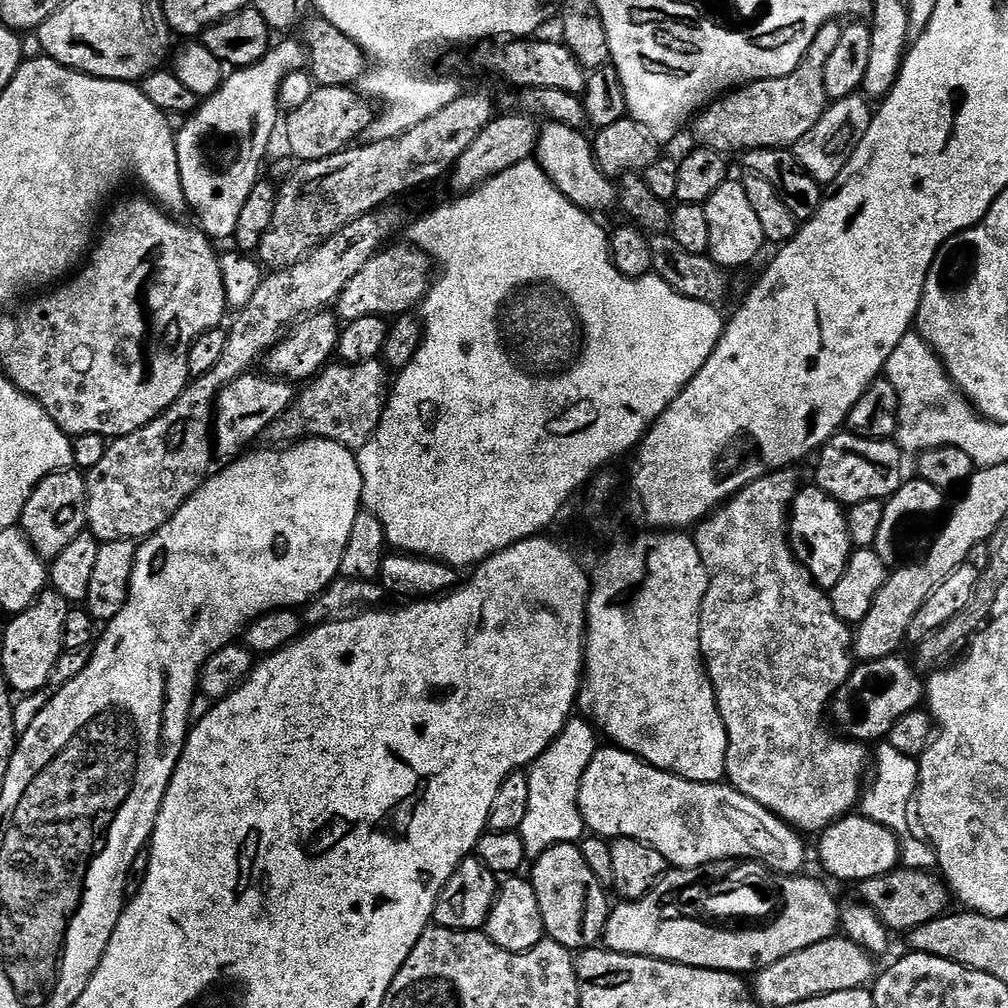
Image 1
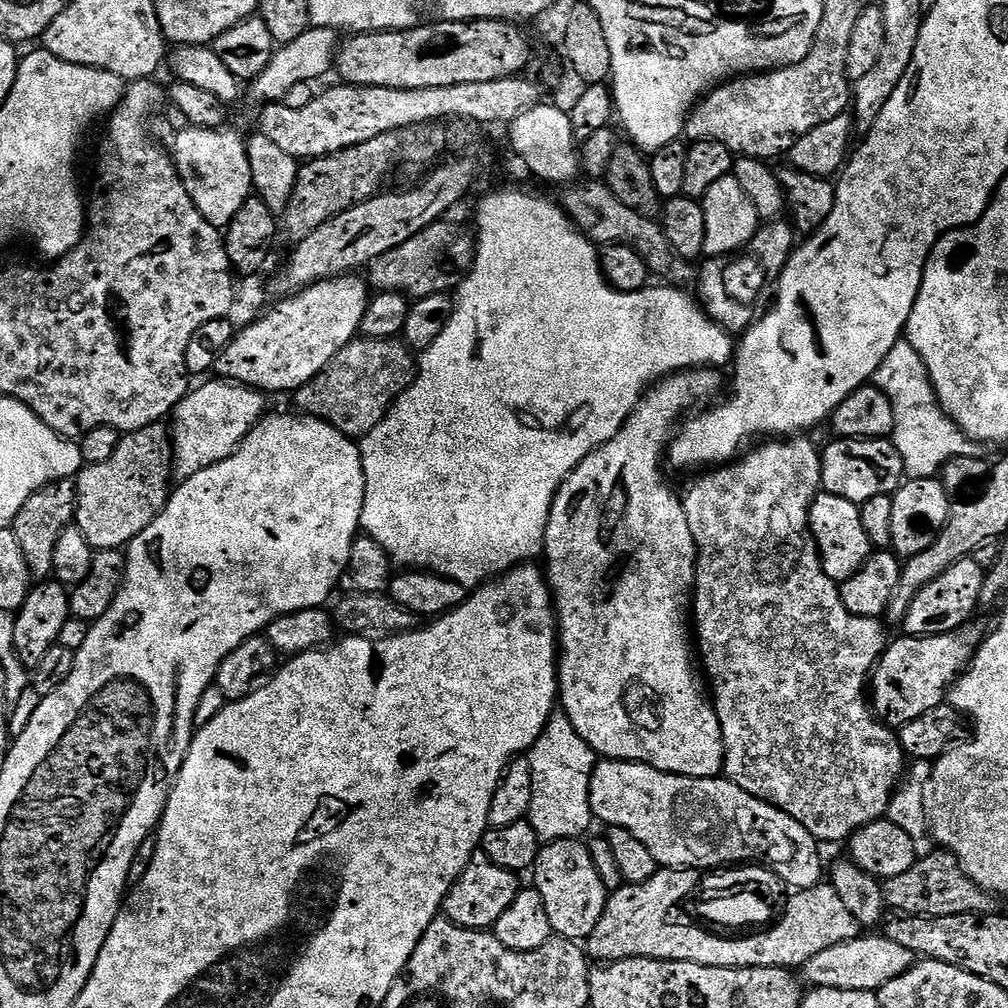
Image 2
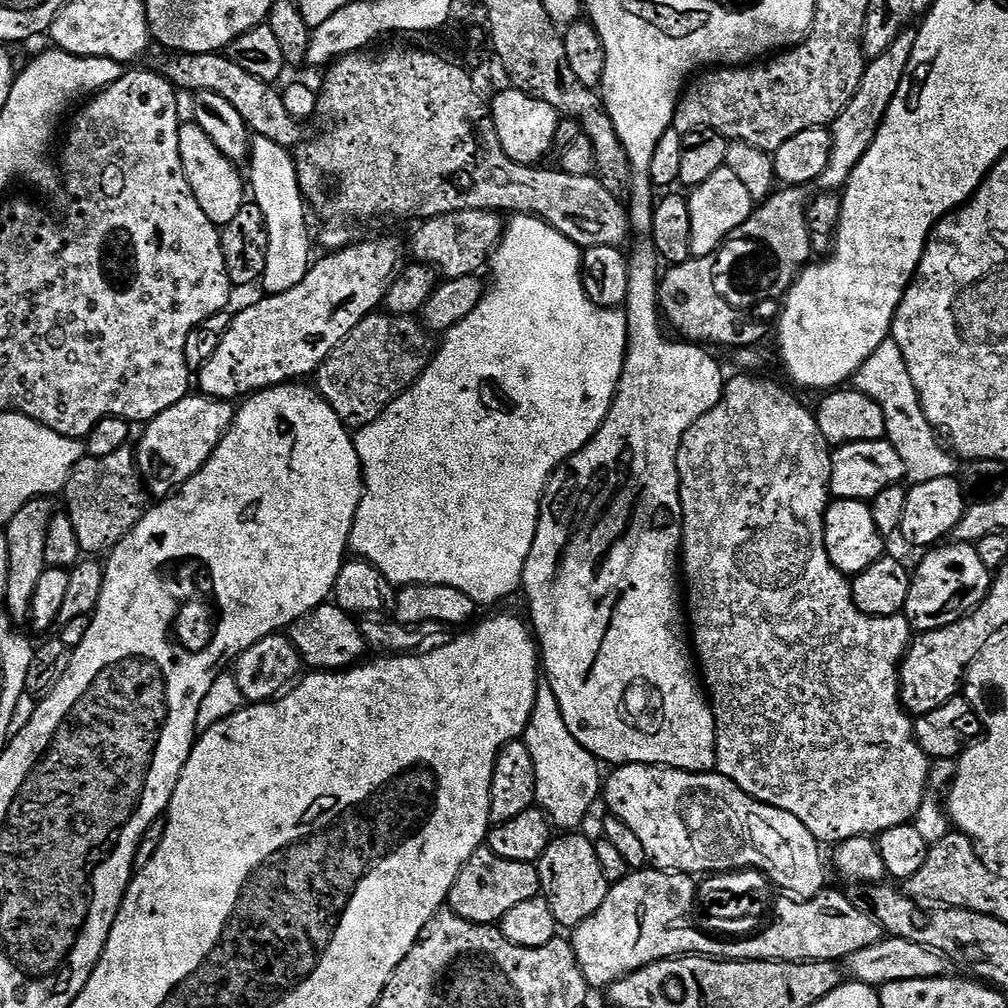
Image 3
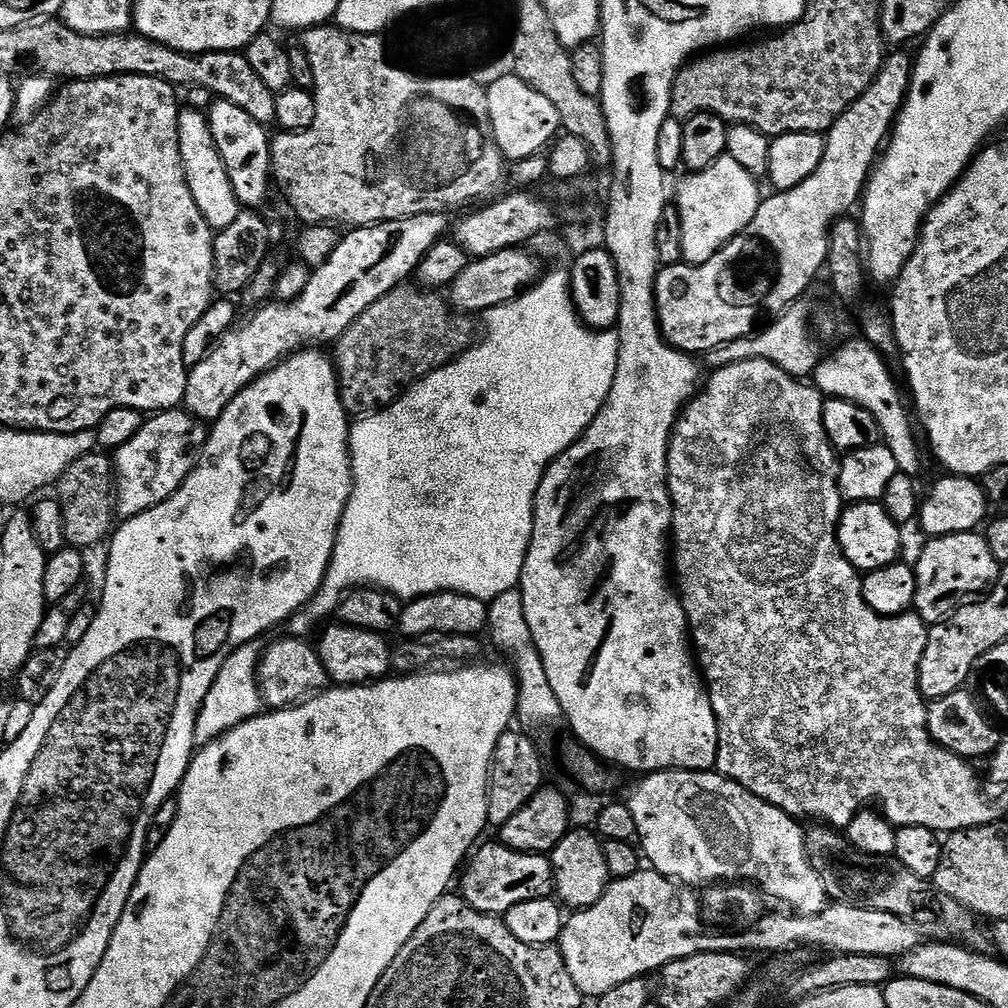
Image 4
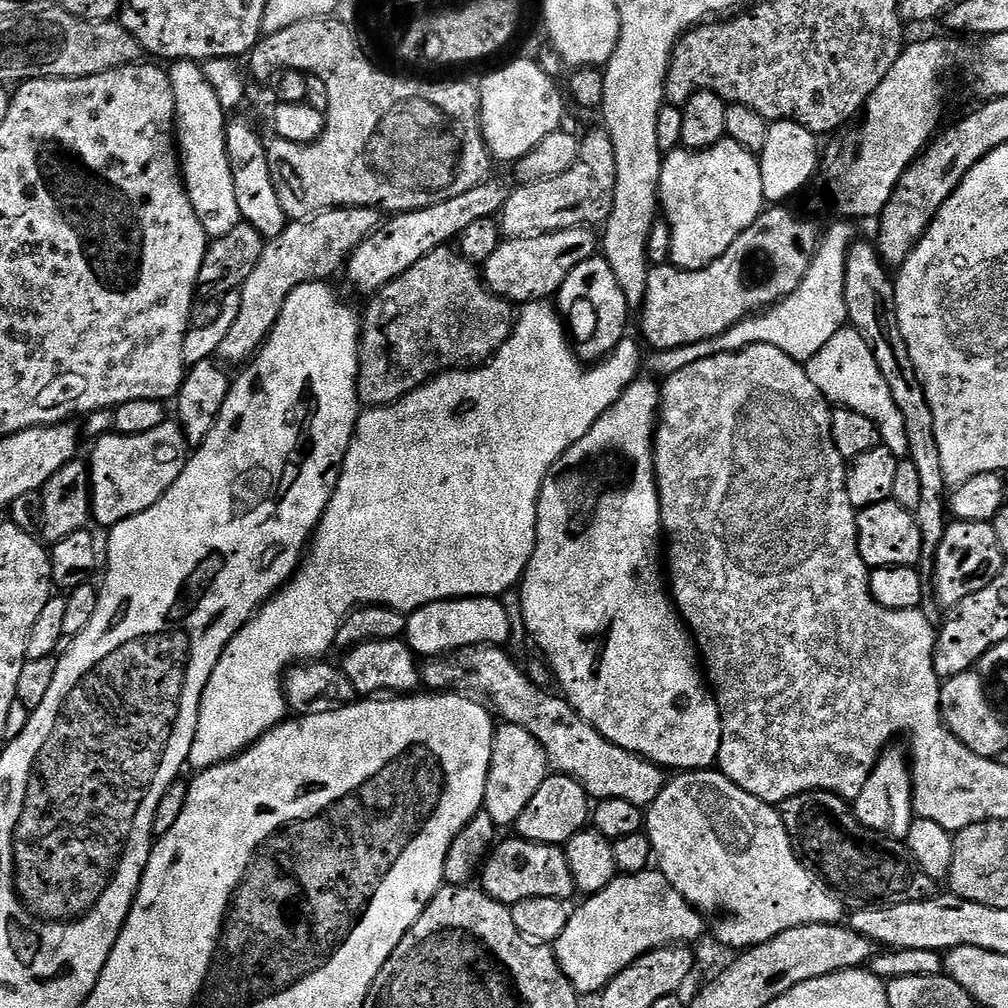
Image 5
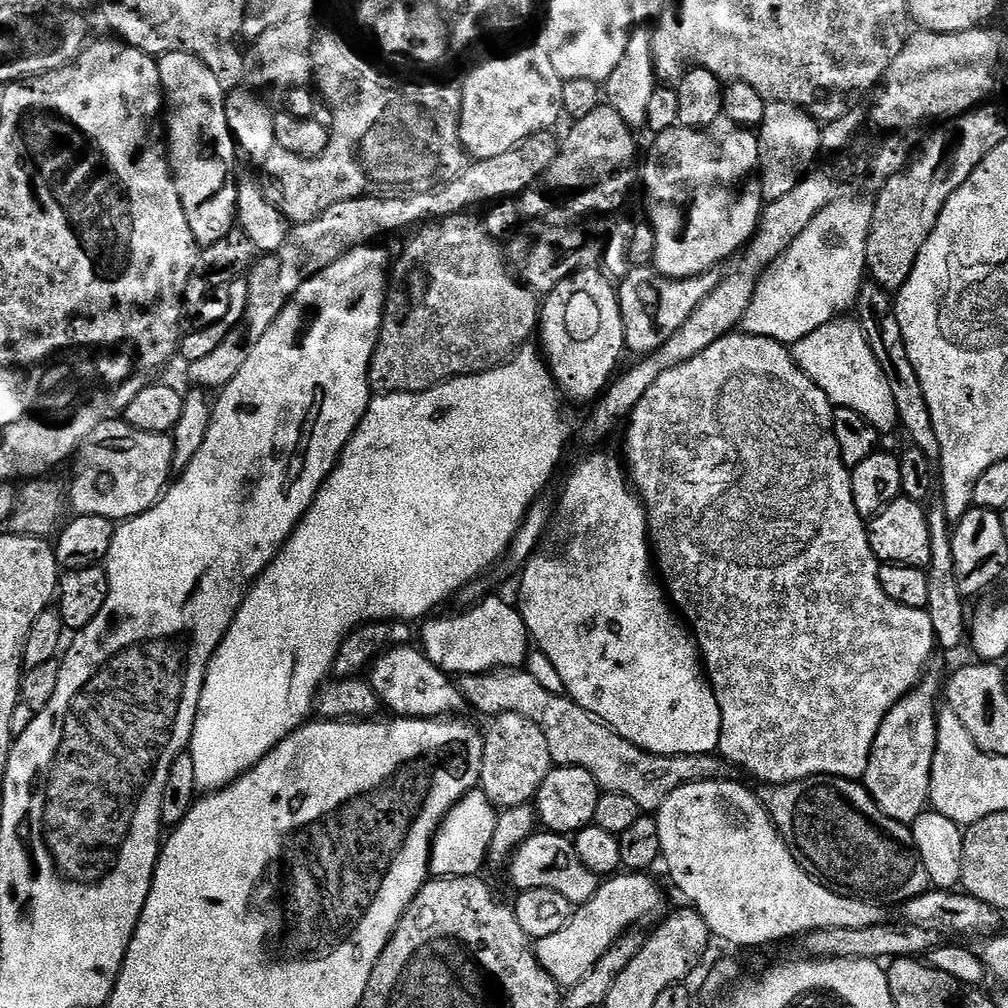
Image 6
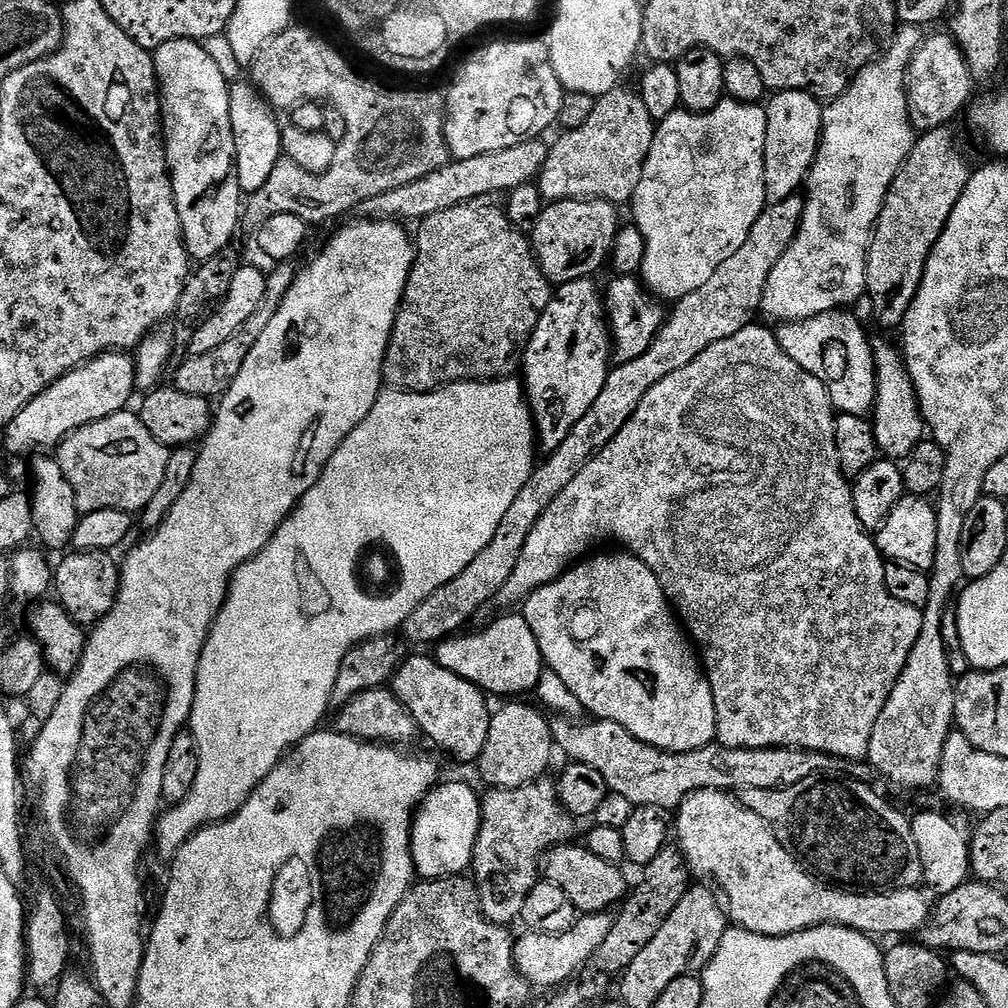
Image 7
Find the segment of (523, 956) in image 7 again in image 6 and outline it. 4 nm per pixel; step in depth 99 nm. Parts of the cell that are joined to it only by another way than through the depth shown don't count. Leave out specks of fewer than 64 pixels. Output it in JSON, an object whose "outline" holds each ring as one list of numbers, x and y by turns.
{"outline":[[617,874,605,879,596,896,590,898,590,902,579,905,573,911,572,921,562,926,558,934,549,934,535,941,538,962,561,989,567,990,582,982,582,978,590,974,594,962,598,962,598,958,610,950,614,941,640,926,636,924,650,919,663,906,664,896,652,878,648,874]]}

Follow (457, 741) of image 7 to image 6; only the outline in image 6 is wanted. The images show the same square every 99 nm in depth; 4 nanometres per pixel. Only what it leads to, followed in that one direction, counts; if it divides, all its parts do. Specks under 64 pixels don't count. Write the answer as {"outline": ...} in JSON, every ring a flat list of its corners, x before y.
{"outline":[[392,646,387,649,385,654,377,655,370,665,370,671,366,679,371,684,376,697,380,700,385,709,389,708,389,713,395,714,400,718,409,720,435,720,437,718,448,718,453,714,460,714,465,711,464,696,461,695,459,687,454,683,453,677,442,671,430,658,424,655,419,647,413,646]]}

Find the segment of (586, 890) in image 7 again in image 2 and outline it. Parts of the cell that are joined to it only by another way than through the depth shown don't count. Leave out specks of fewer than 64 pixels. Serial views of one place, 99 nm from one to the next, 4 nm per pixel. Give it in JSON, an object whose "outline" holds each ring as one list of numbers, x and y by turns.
{"outline":[[478,850,470,858,468,865,462,870,462,874,450,886,450,890,444,899,442,909,443,919,454,922,463,928,491,929,506,914,510,902,520,892,522,887,521,877,517,873,506,870,502,866,494,866,488,855]]}

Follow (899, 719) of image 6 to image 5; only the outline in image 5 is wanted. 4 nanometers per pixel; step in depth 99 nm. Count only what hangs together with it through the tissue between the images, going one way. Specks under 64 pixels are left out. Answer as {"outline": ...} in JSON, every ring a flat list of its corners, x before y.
{"outline":[[896,747,885,748,876,759,870,778,866,778,866,786,862,786,862,794,858,794,854,801,854,811,858,822,862,822,862,826,866,826,870,831,878,832,881,836,890,836,893,840,907,841,914,819,912,769,905,749]]}

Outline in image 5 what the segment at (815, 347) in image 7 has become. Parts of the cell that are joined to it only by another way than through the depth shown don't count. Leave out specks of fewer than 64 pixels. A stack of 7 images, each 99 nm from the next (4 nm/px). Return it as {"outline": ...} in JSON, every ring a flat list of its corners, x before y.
{"outline":[[851,326,843,327,805,363,804,367,814,386,831,405,855,410,868,417,877,426,881,443,888,447,894,456,908,456,908,437,904,419,892,399,889,386,882,378,872,350,868,348,859,332]]}

